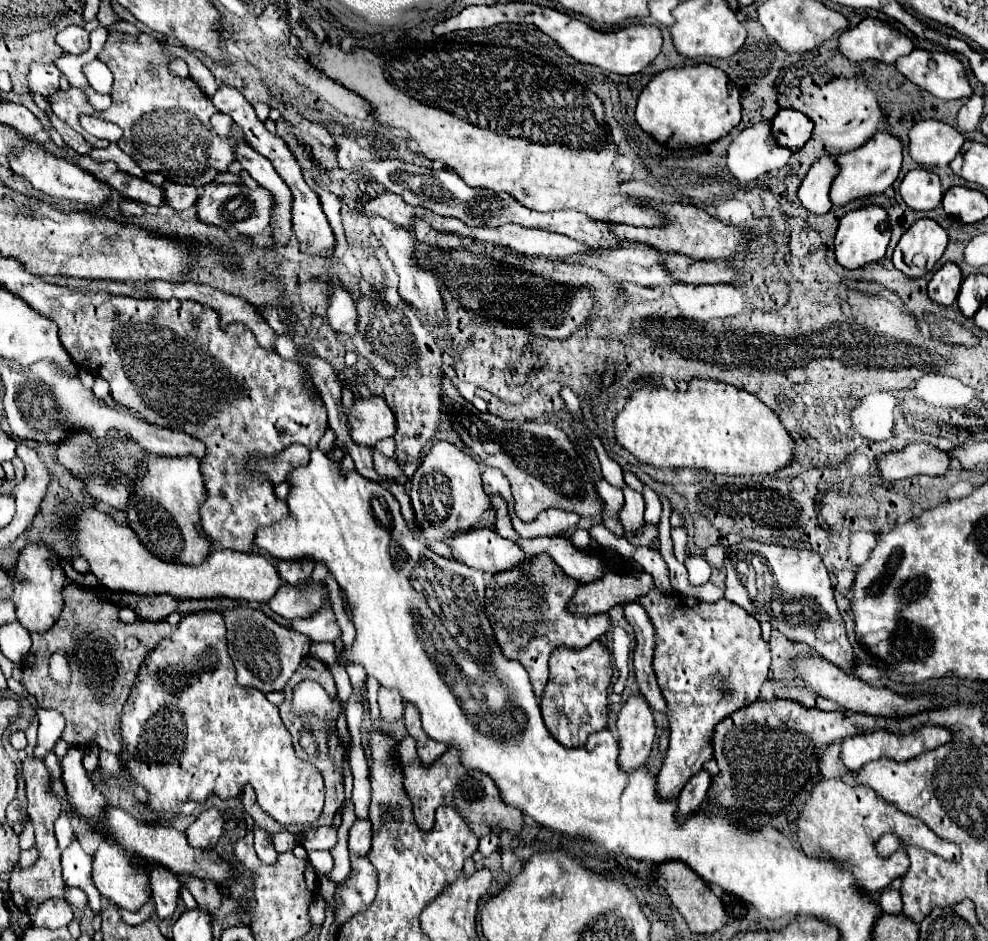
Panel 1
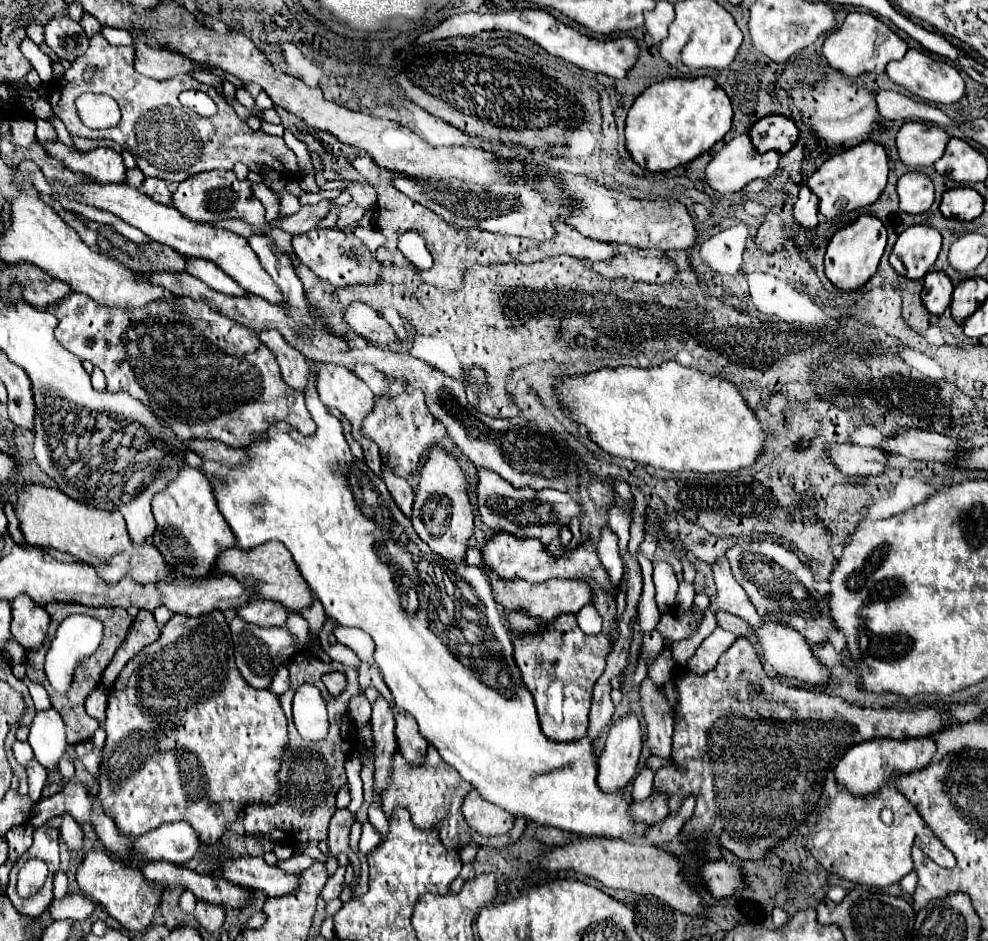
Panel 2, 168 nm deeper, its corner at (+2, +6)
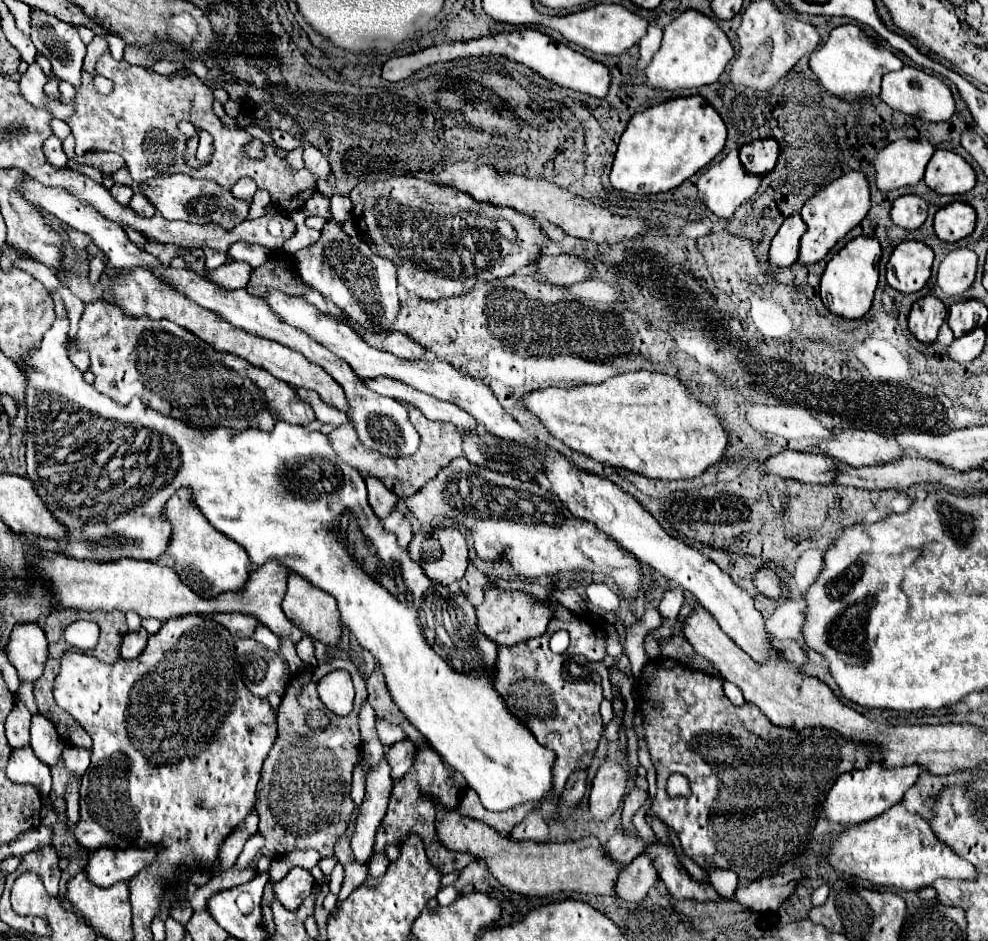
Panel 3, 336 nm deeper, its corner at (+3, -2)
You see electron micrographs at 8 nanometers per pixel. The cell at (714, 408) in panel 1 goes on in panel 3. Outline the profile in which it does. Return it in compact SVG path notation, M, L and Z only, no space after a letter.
M626 372L608 378L600 384L584 384L574 388L544 388L524 394L522 404L528 412L532 412L548 432L562 440L568 448L582 452L596 462L604 462L608 466L626 468L636 474L660 480L682 480L696 478L708 466L722 460L724 450L728 446L728 432L720 428L720 420L716 414L696 400L688 388L684 388L676 378L668 374L656 372Z

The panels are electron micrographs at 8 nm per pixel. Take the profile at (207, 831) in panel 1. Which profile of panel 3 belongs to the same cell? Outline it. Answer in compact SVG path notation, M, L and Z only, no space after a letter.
M98 848L90 852L84 872L92 884L108 888L134 878L144 866L150 866L156 852L156 848Z

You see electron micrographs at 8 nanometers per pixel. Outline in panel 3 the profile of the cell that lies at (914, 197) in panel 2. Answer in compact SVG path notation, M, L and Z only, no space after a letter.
M906 194L896 198L890 210L890 220L906 230L918 230L928 214L928 204L914 194Z

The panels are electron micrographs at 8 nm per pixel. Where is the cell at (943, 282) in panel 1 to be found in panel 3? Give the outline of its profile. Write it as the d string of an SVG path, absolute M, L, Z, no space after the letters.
M924 296L912 304L908 314L908 328L918 342L936 342L938 328L946 320L946 306L936 296Z

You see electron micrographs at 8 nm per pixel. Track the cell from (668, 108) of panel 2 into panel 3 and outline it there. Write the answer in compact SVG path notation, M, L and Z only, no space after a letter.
M700 96L674 98L646 108L628 122L614 156L610 184L632 194L660 194L678 188L724 148L726 126L716 110Z

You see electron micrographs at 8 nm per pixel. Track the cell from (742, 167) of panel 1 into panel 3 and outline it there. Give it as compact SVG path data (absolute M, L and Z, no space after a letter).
M732 150L718 164L698 178L698 196L706 208L722 220L732 218L736 208L746 202L760 186L760 176L750 176L738 158L738 150Z

